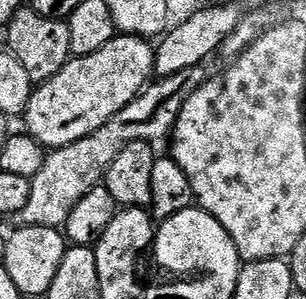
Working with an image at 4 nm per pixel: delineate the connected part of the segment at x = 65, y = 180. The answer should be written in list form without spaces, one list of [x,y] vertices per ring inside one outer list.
[[[101,126],[94,134],[71,143],[70,146],[53,149],[44,159],[42,170],[31,177],[28,202],[16,218],[25,227],[63,227],[70,210],[78,204],[90,189],[97,187],[105,177],[111,162],[132,141],[126,130],[112,132],[112,126]]]

